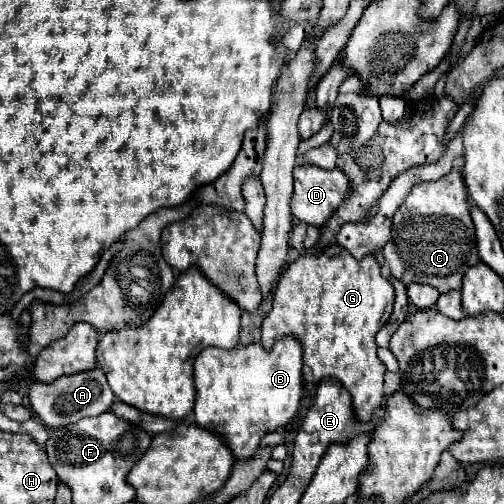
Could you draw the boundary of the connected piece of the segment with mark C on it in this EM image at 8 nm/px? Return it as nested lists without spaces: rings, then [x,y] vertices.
[[[459,170],[435,182],[421,182],[413,186],[407,200],[393,216],[393,240],[383,248],[385,262],[391,276],[405,286],[411,282],[429,284],[441,294],[459,290],[467,268],[479,262],[475,226],[467,204],[467,188]]]

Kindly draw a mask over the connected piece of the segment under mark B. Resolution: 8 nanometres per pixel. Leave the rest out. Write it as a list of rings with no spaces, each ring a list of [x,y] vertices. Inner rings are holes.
[[[283,336],[273,344],[271,350],[265,350],[259,342],[249,346],[237,346],[233,350],[219,350],[215,346],[209,346],[195,360],[195,388],[195,422],[207,430],[221,434],[227,446],[233,450],[235,458],[251,458],[261,438],[269,432],[275,432],[281,426],[287,426],[299,410],[303,394],[301,342],[293,336]]]

